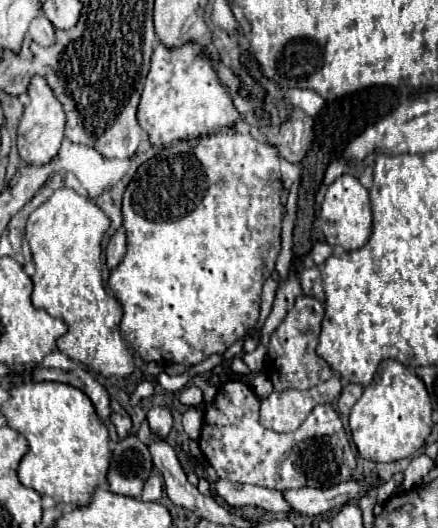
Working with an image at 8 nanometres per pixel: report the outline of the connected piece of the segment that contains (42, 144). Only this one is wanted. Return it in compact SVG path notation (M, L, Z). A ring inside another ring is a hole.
M41 76L31 78L27 94L31 96L31 104L25 108L19 128L17 128L17 150L19 150L19 156L23 162L33 164L33 166L43 166L43 164L49 164L61 148L63 128L65 128L65 112Z

